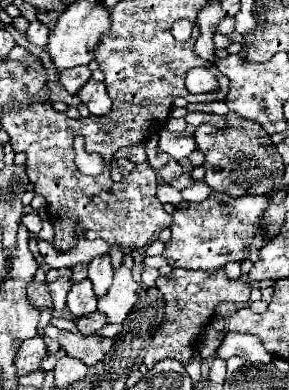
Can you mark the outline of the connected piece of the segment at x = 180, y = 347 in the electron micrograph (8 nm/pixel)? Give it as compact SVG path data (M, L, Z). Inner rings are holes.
M180 267L172 269L168 275L158 277L156 287L162 291L162 295L166 299L166 313L164 313L164 323L154 333L152 343L144 357L144 365L148 369L166 357L186 363L190 359L192 345L196 343L202 329L208 325L208 319L214 315L214 305L220 301L246 303L250 299L250 291L252 291L252 287L246 285L242 279L236 279L236 281L228 279L224 269L206 273L206 271L192 271L192 269L180 269Z

